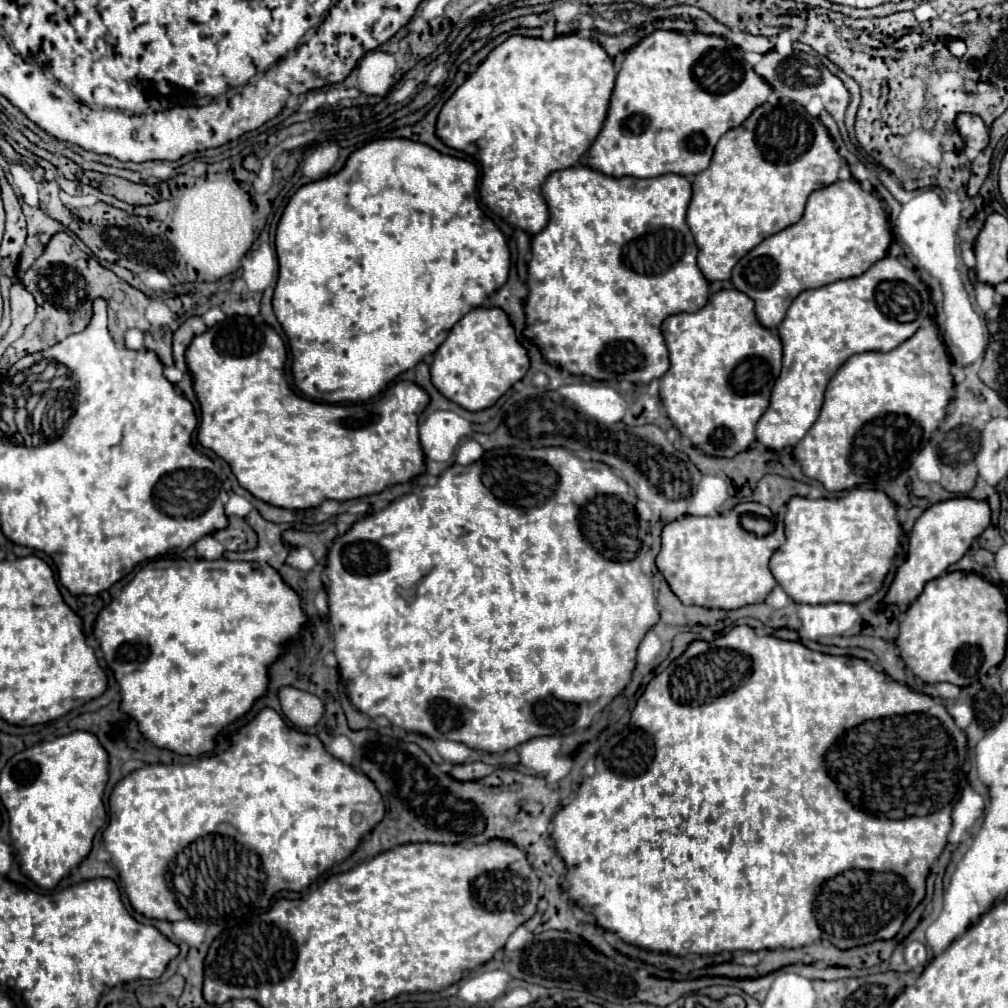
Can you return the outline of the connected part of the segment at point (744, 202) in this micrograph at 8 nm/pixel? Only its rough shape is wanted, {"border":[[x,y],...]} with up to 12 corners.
{"border":[[792,102],[716,144],[686,222],[708,282],[802,218],[842,158]]}

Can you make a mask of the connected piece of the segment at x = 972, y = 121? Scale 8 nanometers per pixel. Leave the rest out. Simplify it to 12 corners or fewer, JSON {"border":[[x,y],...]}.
{"border":[[958,114],[956,128],[970,150],[988,146],[980,116]]}

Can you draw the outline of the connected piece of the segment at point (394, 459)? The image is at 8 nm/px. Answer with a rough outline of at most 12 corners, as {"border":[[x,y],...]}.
{"border":[[266,324],[186,348],[198,442],[302,510],[424,472],[428,394],[294,394]]}

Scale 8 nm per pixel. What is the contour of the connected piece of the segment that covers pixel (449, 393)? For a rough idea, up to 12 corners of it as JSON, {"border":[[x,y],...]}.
{"border":[[474,308],[434,352],[458,406],[490,408],[530,368],[508,316]]}

